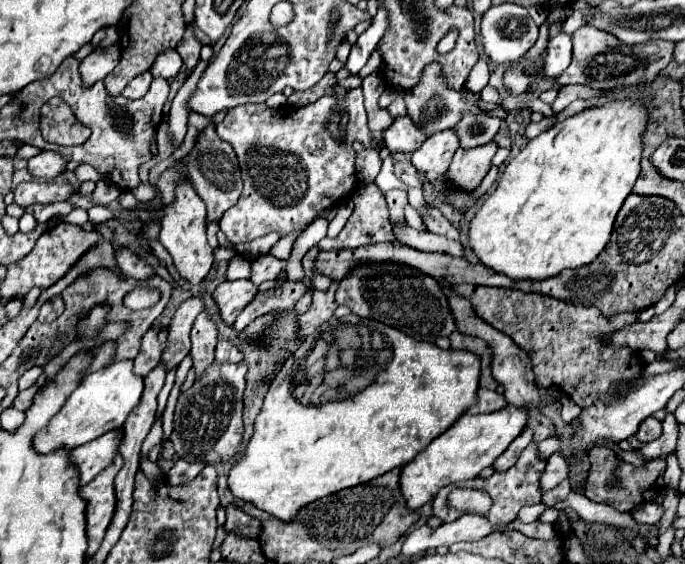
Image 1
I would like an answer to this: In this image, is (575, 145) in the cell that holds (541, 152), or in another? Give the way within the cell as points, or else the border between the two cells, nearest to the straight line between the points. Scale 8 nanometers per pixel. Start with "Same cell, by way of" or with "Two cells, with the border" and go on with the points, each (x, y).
Same cell, by way of (550, 152)

